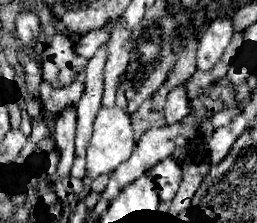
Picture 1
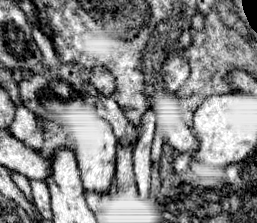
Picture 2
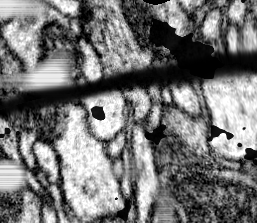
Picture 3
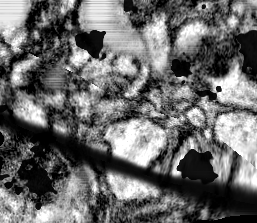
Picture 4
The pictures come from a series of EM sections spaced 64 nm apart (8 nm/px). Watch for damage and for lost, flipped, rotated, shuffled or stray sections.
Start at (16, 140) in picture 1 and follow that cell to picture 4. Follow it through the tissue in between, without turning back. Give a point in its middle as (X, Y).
(196, 116)

